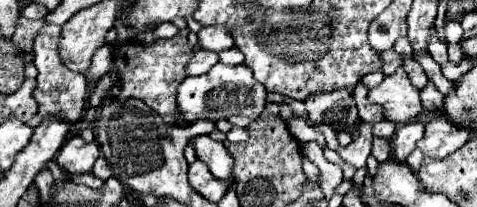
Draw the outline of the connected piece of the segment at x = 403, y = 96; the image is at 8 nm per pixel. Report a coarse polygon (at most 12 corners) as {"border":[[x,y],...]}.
{"border":[[403,67],[369,89],[397,125],[421,111],[419,89]]}

